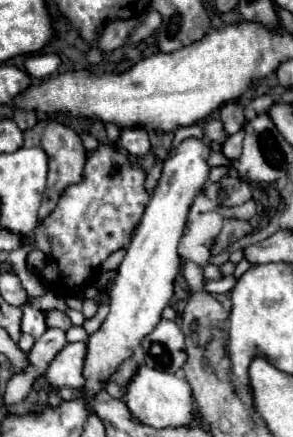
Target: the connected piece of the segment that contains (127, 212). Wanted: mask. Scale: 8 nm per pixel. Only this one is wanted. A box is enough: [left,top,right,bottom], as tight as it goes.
[41,145,151,289]

